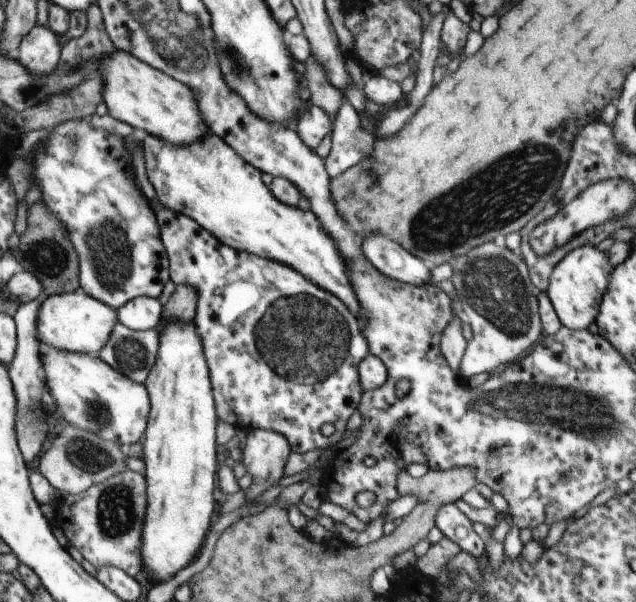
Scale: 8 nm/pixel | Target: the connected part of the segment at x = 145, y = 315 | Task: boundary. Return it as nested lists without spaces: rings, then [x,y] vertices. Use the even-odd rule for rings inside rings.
[[[136,297],[120,307],[119,322],[135,331],[156,329],[162,319],[163,305],[150,297]]]

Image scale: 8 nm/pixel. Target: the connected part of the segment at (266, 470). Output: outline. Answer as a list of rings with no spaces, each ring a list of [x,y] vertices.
[[[253,429],[252,432],[247,433],[242,462],[246,472],[252,478],[252,484],[250,488],[243,490],[244,494],[246,494],[246,504],[260,498],[268,488],[276,486],[280,479],[284,478],[284,469],[290,453],[292,453],[292,449],[288,444],[288,439],[284,438],[282,434],[278,434],[278,432],[268,429]]]

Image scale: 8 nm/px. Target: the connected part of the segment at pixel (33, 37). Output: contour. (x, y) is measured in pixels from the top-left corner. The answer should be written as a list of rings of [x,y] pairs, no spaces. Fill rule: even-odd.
[[[36,25],[20,43],[16,52],[18,62],[34,76],[44,78],[60,66],[58,35],[47,25]]]

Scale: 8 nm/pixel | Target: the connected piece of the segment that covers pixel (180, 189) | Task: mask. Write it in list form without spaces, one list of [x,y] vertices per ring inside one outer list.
[[[211,131],[192,146],[168,144],[147,133],[142,133],[140,138],[147,176],[164,207],[184,212],[222,244],[290,264],[290,268],[296,268],[306,280],[332,292],[358,317],[360,301],[350,284],[346,260],[314,212],[282,204],[264,184],[259,170]]]

